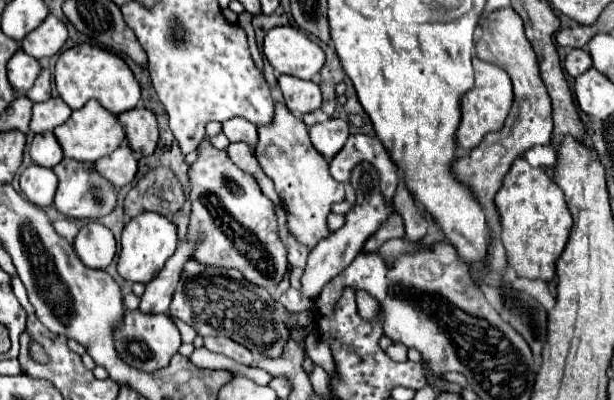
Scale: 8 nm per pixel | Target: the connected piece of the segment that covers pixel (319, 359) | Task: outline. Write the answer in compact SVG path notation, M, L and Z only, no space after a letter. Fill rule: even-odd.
M308 336L306 339L306 353L311 360L323 367L326 364L326 371L330 377L337 375L336 366L333 360L332 352L325 343L316 339L315 337Z

